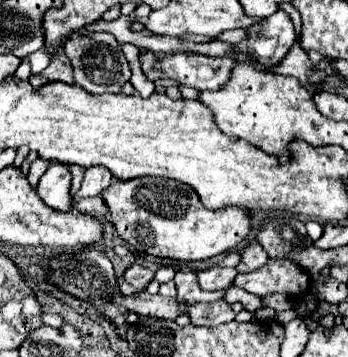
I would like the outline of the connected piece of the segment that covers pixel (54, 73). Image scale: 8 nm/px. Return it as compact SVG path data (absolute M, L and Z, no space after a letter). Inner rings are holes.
M59 53L45 71L41 71L39 75L31 75L29 77L29 83L33 87L41 87L45 83L51 83L51 81L63 81L63 83L75 83L73 79L73 69L71 69L71 63L67 61L65 53Z

